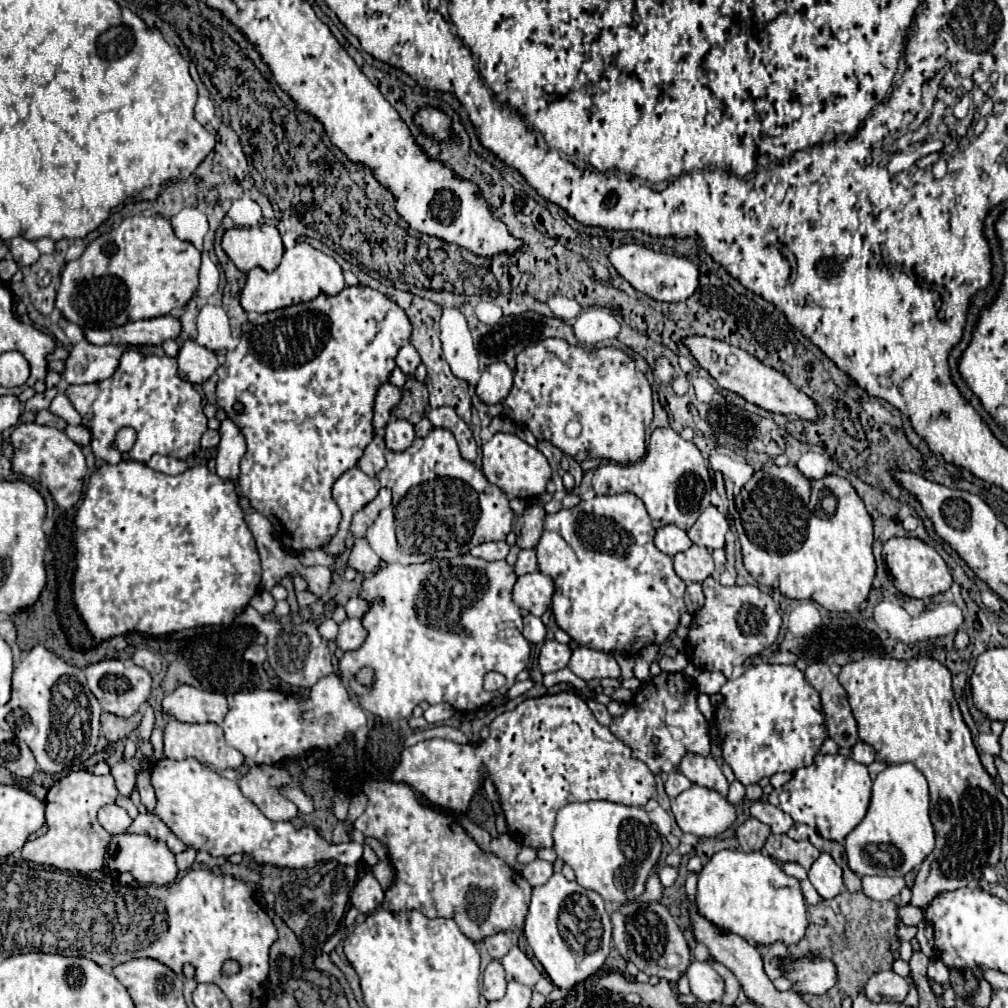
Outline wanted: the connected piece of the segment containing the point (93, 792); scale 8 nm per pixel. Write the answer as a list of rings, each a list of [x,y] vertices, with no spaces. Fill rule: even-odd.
[[[86,770],[70,772],[58,780],[46,794],[46,824],[48,832],[36,840],[28,840],[22,848],[22,856],[34,864],[46,864],[60,870],[74,872],[94,872],[104,866],[104,852],[108,840],[112,838],[96,820],[96,812],[112,804],[118,798],[116,784],[112,776],[94,776]]]

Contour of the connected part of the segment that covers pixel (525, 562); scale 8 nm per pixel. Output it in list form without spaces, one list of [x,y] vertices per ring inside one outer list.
[[[520,550],[518,554],[518,562],[514,566],[516,574],[528,574],[528,572],[536,572],[538,570],[538,562],[536,562],[536,552],[534,550]]]

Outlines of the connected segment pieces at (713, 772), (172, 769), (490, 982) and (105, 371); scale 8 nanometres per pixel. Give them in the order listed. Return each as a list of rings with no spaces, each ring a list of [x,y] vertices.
[[[686,754],[678,766],[678,770],[694,784],[712,788],[720,794],[728,794],[728,782],[716,764],[712,756],[698,756],[698,754]]]
[[[186,758],[186,760],[156,760],[150,768],[150,780],[156,790],[158,804],[154,808],[154,814],[158,814],[166,826],[190,848],[194,850],[206,850],[214,856],[232,856],[236,852],[252,854],[252,858],[260,864],[276,864],[276,866],[288,866],[288,868],[312,868],[318,860],[338,860],[342,864],[358,864],[362,860],[362,846],[356,842],[346,844],[326,844],[312,828],[294,828],[290,822],[272,822],[268,820],[250,798],[246,798],[238,784],[234,780],[228,780],[214,772],[208,764],[200,762],[198,758]]]
[[[492,960],[482,976],[482,996],[492,1002],[492,1000],[502,1000],[506,992],[506,978],[504,978],[504,968],[500,968],[498,960]]]
[[[86,340],[74,344],[74,348],[70,350],[70,358],[66,360],[66,370],[62,374],[63,383],[68,386],[106,380],[116,372],[126,350],[128,348],[116,344],[94,346]]]

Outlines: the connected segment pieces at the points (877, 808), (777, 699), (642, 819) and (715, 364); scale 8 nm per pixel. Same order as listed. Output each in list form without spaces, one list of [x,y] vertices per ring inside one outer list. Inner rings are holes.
[[[910,764],[886,766],[872,782],[872,798],[864,820],[844,840],[848,866],[858,874],[906,876],[922,864],[934,850],[934,828],[930,824],[930,796],[922,772]],[[876,852],[884,852],[886,862],[876,860]]]
[[[758,664],[748,668],[740,678],[734,678],[734,680],[728,680],[720,694],[724,696],[722,704],[716,708],[716,728],[718,728],[718,738],[720,738],[720,746],[722,746],[722,758],[724,762],[734,770],[736,774],[736,780],[742,782],[744,786],[748,784],[758,784],[764,776],[774,776],[776,772],[792,772],[792,770],[798,770],[798,768],[804,768],[808,764],[814,762],[822,742],[828,738],[828,732],[826,732],[826,716],[824,716],[824,710],[822,710],[822,702],[820,702],[820,696],[818,692],[806,682],[804,678],[804,672],[800,672],[796,666],[784,666],[784,664]]]
[[[590,800],[590,802],[572,802],[558,810],[554,826],[554,850],[558,858],[562,858],[564,864],[568,864],[574,870],[576,882],[580,886],[598,892],[608,902],[624,902],[644,892],[644,882],[654,864],[658,862],[662,842],[644,808]]]
[[[690,336],[684,340],[684,344],[690,348],[692,356],[698,360],[698,364],[710,372],[710,376],[718,382],[720,388],[736,392],[744,400],[748,400],[768,412],[778,412],[784,416],[798,416],[806,422],[816,422],[822,416],[820,406],[810,396],[806,396],[788,376],[780,374],[778,370],[774,370],[770,366],[764,366],[758,358],[754,358],[746,350],[726,344],[722,340],[704,338],[704,336]]]

